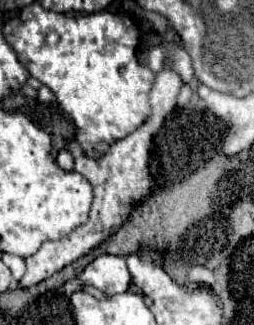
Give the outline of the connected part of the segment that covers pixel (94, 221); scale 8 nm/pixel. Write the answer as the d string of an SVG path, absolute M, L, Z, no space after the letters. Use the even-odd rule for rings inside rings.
M165 68L163 72L157 74L153 90L151 90L151 116L145 120L145 124L139 130L135 130L133 134L115 142L101 160L91 160L81 154L75 154L73 172L79 172L81 176L85 176L89 180L89 184L93 184L93 204L91 204L89 220L81 228L75 228L69 236L63 236L61 240L47 240L33 256L25 258L27 270L25 270L23 278L19 280L19 288L35 286L41 280L51 278L63 266L89 254L101 242L109 240L125 222L129 222L129 216L135 206L145 202L145 198L155 188L155 180L149 170L149 148L151 148L153 136L163 126L167 114L171 114L171 110L175 108L181 84L183 82L181 82L179 74L173 72L171 68Z

